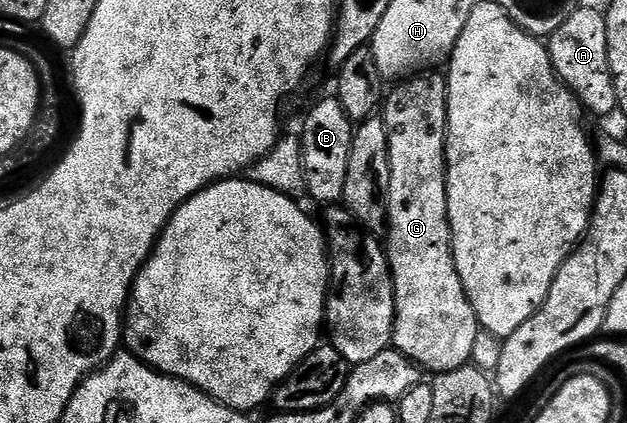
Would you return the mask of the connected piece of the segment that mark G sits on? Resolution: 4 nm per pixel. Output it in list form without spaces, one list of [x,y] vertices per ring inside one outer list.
[[[438,71],[420,72],[393,87],[395,89],[391,93],[389,90],[385,94],[384,108],[380,113],[388,131],[388,155],[390,156],[390,196],[386,202],[386,211],[388,214],[388,234],[390,233],[388,260],[390,262],[390,274],[394,280],[394,339],[392,345],[393,348],[399,349],[409,361],[419,365],[423,371],[430,372],[431,369],[431,374],[437,375],[452,372],[464,365],[471,364],[472,346],[476,344],[476,335],[480,331],[476,311],[464,291],[464,283],[460,283],[460,275],[456,271],[456,263],[454,262],[454,249],[450,245],[450,216],[448,215],[448,195],[446,194],[446,116],[448,115],[446,78]]]

